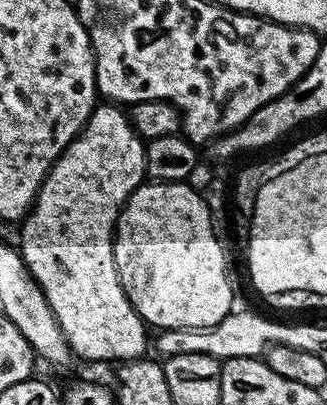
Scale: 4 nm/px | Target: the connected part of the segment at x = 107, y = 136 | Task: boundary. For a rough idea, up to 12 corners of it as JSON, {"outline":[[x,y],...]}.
{"outline":[[98,104],[20,223],[74,355],[146,357],[113,240],[145,142]]}

